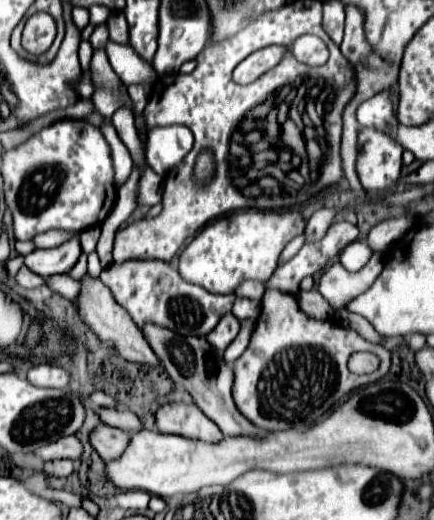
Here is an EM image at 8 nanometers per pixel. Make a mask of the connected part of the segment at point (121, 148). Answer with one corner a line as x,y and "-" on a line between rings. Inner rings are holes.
101,123
101,133
107,139
111,149
111,159
113,159
113,169
115,169
115,185
121,187
129,179
129,175
133,171
131,155
127,147
119,139
111,123

